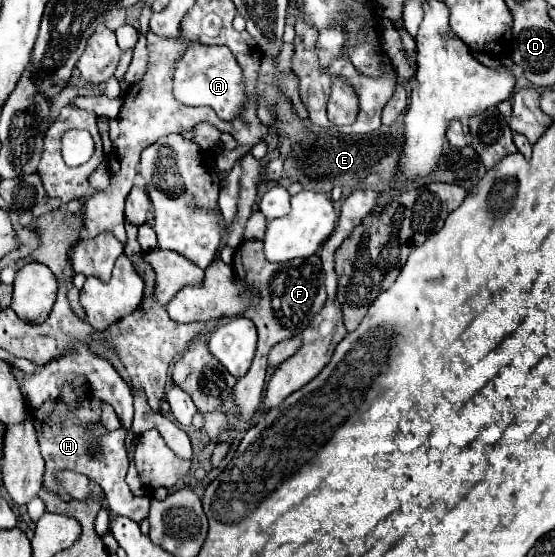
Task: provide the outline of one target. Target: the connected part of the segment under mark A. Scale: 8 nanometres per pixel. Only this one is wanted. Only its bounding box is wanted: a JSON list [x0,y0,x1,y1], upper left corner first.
[173,43,247,119]

